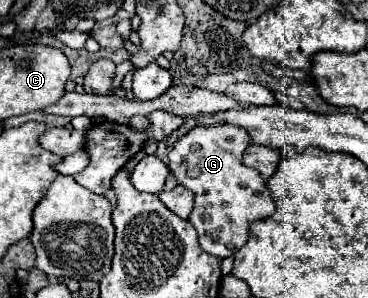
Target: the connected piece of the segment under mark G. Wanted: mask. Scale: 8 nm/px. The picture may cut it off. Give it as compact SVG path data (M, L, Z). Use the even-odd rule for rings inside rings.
M234 124L196 126L182 136L170 150L170 172L176 180L194 192L194 210L190 222L198 230L198 242L204 252L228 258L236 254L248 240L252 222L268 218L276 212L276 198L262 174L242 164L244 150L250 146L248 130Z

